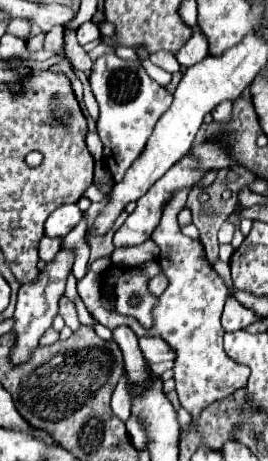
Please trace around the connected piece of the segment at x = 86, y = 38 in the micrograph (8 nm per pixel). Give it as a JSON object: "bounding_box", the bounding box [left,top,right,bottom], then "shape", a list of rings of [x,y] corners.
{"bounding_box":[77,21,101,45],"shape":[[[89,21],[89,23],[83,23],[83,25],[77,29],[77,41],[79,41],[79,45],[85,45],[85,43],[95,41],[95,39],[99,39],[99,37],[101,37],[101,33],[99,33],[97,25],[93,25],[91,21]]]}

